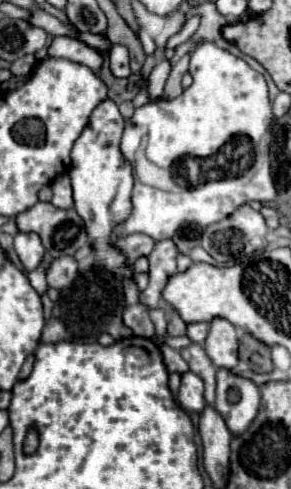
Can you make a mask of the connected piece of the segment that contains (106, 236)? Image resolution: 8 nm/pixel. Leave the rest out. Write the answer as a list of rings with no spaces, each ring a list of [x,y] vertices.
[[[104,100],[92,116],[88,128],[80,134],[72,148],[72,166],[70,166],[70,180],[74,188],[74,206],[76,212],[84,218],[84,224],[88,228],[88,236],[92,240],[92,246],[96,250],[96,264],[100,268],[108,268],[112,274],[120,276],[132,276],[134,272],[130,268],[124,268],[124,256],[112,248],[112,226],[120,220],[128,218],[130,212],[130,196],[134,186],[132,166],[128,160],[124,160],[120,152],[120,138],[124,130],[124,118],[118,112],[118,106],[112,100]]]

